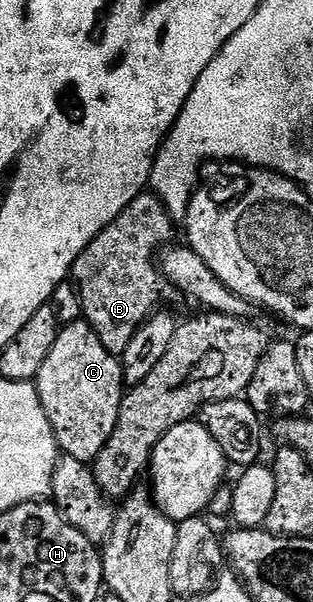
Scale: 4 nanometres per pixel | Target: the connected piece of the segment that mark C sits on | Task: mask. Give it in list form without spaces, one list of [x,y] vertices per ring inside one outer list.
[[[81,319],[61,328],[34,384],[38,399],[48,412],[59,452],[85,463],[95,461],[98,451],[106,447],[106,439],[114,435],[118,411],[126,392],[121,358],[106,351],[96,332]]]

